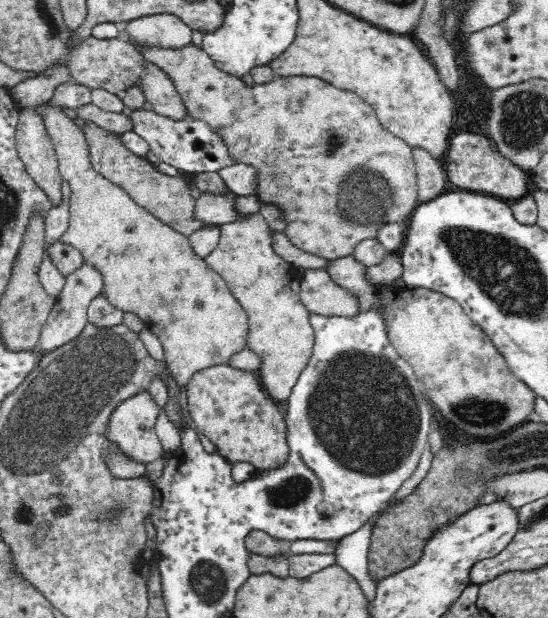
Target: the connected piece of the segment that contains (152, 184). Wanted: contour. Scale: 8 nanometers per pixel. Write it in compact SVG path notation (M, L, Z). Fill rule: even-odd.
M92 122L83 128L87 141L90 142L91 163L97 173L107 178L115 186L120 187L131 198L131 201L146 211L167 228L176 233L189 236L203 224L193 222L190 213L195 207L195 199L190 195L191 181L188 178L177 177L169 180L159 175L147 159L137 159L115 140L116 134L106 132Z

